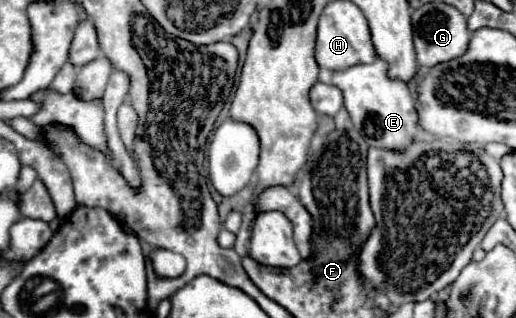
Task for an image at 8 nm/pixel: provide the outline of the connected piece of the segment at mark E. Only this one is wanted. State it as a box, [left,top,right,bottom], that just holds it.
[331,59,417,149]

